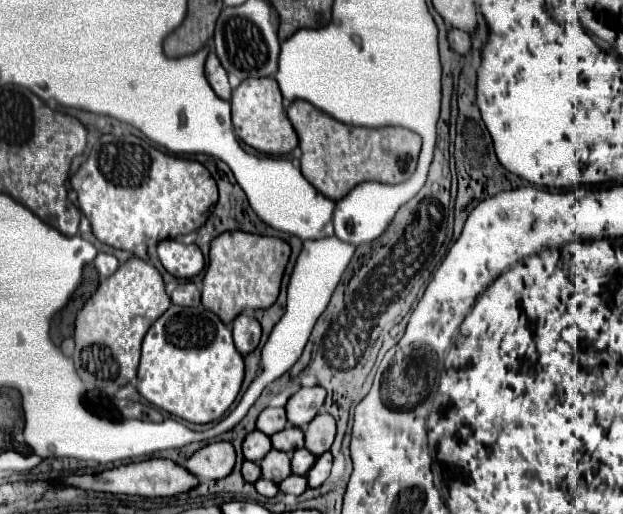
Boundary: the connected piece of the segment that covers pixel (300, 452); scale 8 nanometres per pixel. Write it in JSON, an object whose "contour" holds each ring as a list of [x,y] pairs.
{"contour":[[[297,449],[291,457],[291,471],[293,475],[307,475],[313,463],[315,463],[315,457],[307,449]]]}

